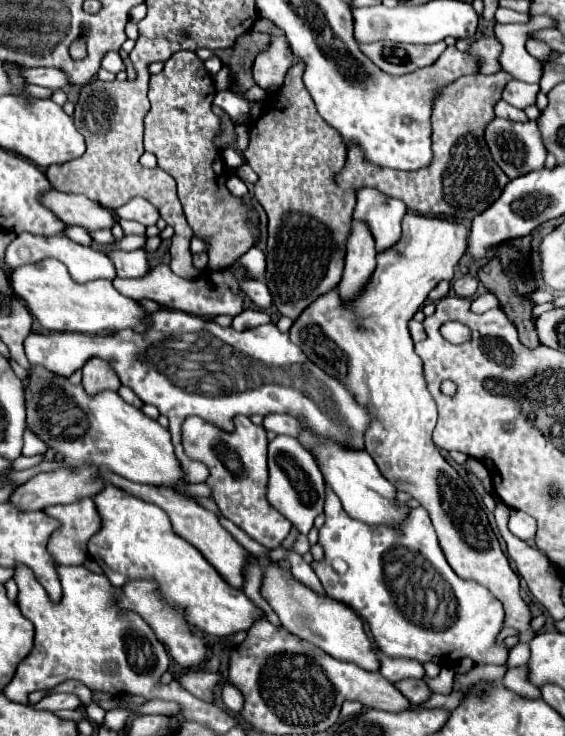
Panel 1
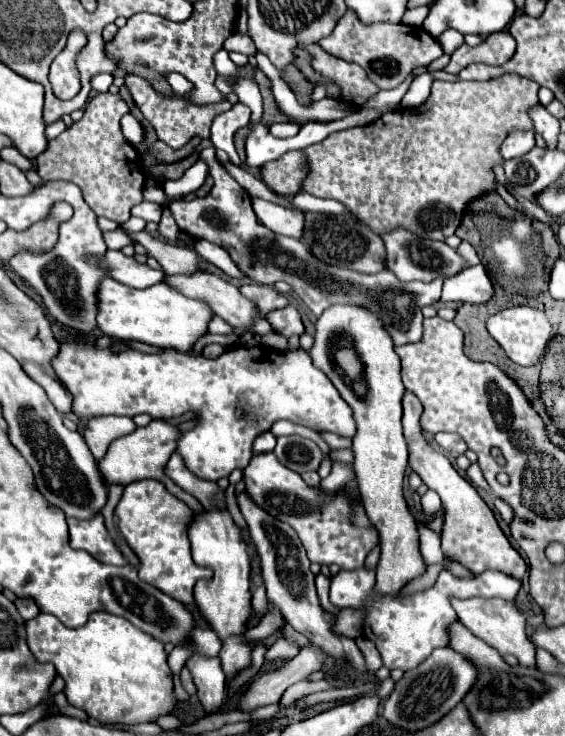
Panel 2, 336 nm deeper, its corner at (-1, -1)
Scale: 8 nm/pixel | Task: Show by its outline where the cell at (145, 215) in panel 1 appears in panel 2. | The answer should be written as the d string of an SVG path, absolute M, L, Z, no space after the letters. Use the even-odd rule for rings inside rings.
M153 202L137 204L137 206L131 210L131 216L139 216L139 218L151 220L151 222L159 222L159 220L161 220L161 214L163 214L163 208L161 208L159 204L153 204Z

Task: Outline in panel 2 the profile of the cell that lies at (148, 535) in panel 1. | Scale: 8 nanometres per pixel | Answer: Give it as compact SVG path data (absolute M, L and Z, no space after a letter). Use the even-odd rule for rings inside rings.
M137 480L123 488L123 496L115 508L117 528L129 548L139 558L139 578L157 586L171 598L193 606L193 588L199 580L211 580L213 572L197 566L191 558L191 544L187 538L187 524L191 520L191 508L167 492L159 480Z

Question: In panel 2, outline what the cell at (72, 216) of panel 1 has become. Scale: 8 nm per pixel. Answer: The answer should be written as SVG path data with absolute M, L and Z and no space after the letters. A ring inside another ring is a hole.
M127 232L135 244L141 244L147 250L147 256L153 256L165 274L193 274L199 270L197 254L181 244L169 244L165 240L155 240L149 232Z

